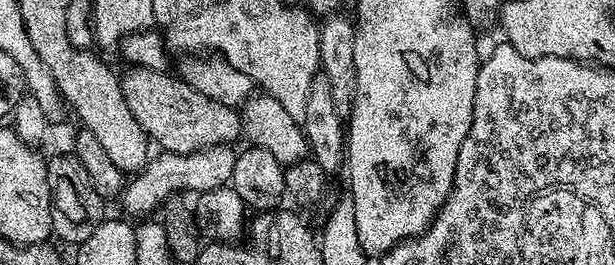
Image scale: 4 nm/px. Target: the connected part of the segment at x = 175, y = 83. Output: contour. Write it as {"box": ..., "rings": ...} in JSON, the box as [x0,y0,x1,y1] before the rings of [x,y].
{"box":[120,67,241,154],"rings":[[[132,67],[127,71],[129,73],[123,74],[120,82],[122,91],[126,95],[126,104],[130,106],[134,119],[138,119],[138,123],[142,123],[142,131],[146,131],[149,142],[156,144],[157,141],[161,150],[178,154],[192,154],[216,146],[231,146],[232,141],[241,140],[240,113],[233,106],[218,103],[218,99],[210,99],[206,95],[202,95],[202,91],[194,91],[194,87],[177,79],[173,74],[172,78],[171,72],[168,71],[139,67]]]}

